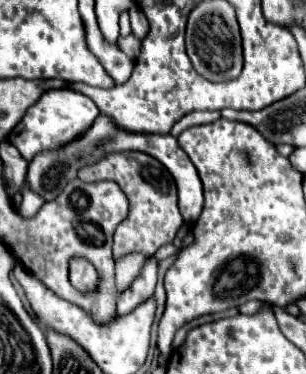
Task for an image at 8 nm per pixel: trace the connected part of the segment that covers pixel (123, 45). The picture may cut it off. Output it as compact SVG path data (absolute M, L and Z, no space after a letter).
M133 34L131 36L121 36L119 40L117 40L117 46L121 48L121 52L123 54L127 54L127 56L131 56L133 60L139 56L139 48L141 48L141 40L139 38L135 38Z

